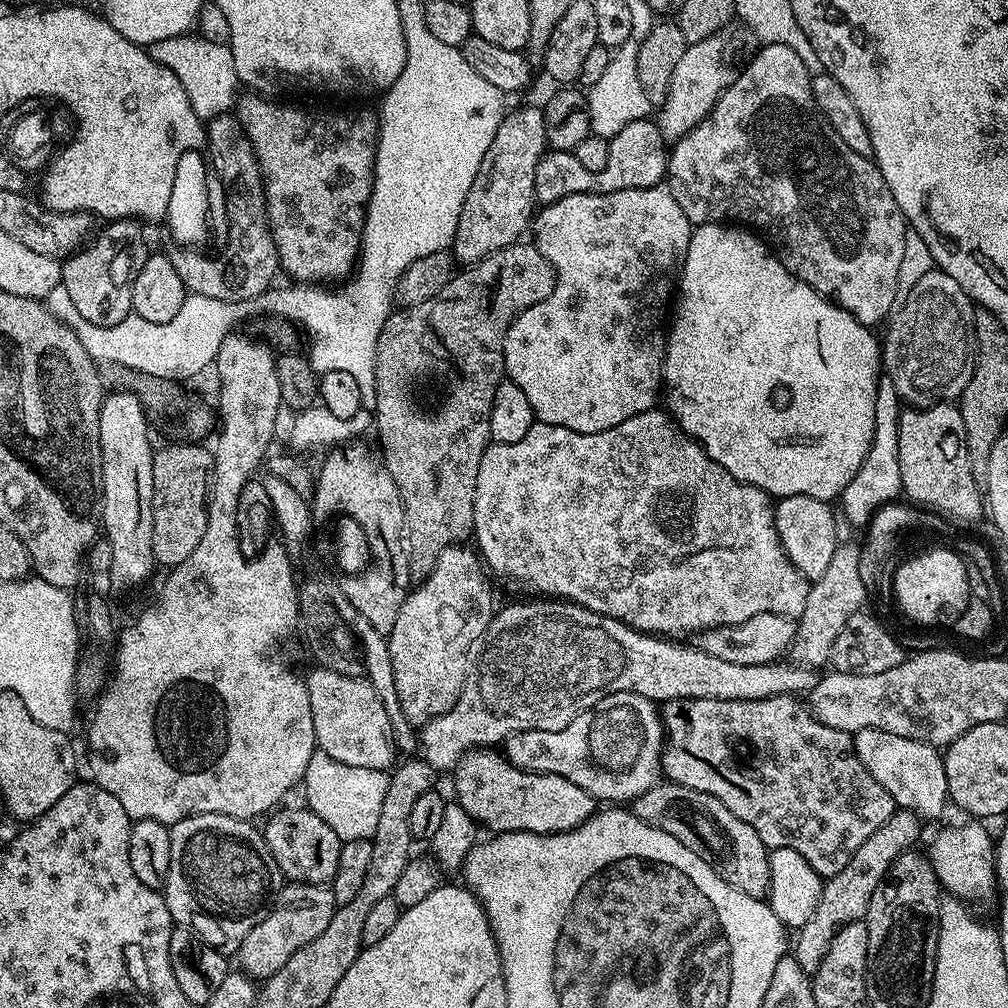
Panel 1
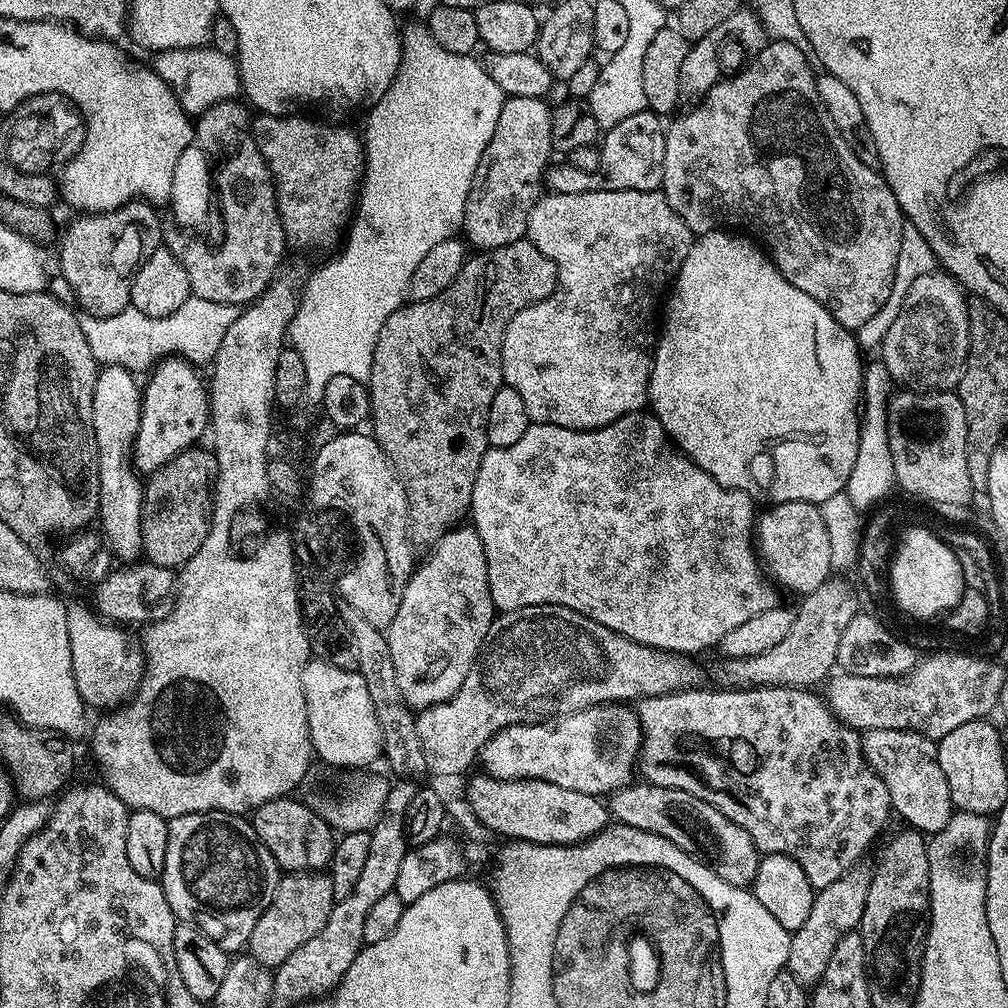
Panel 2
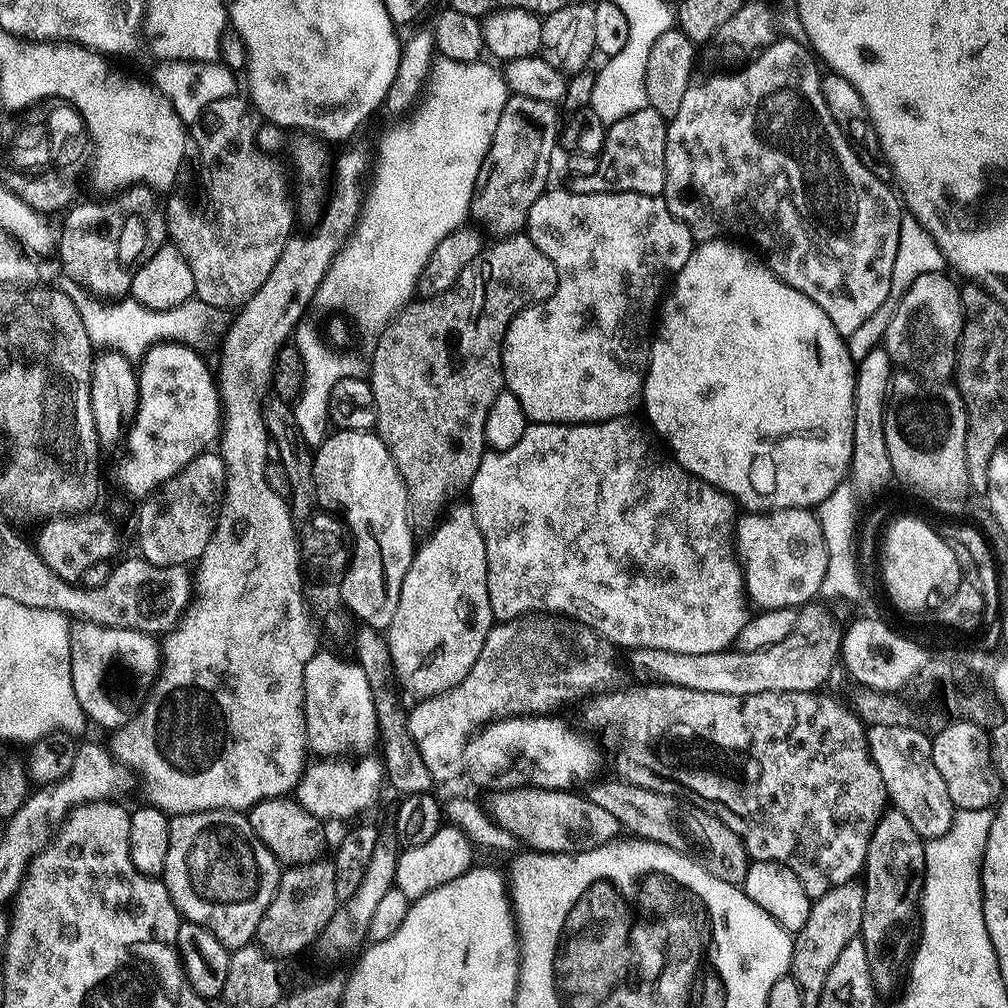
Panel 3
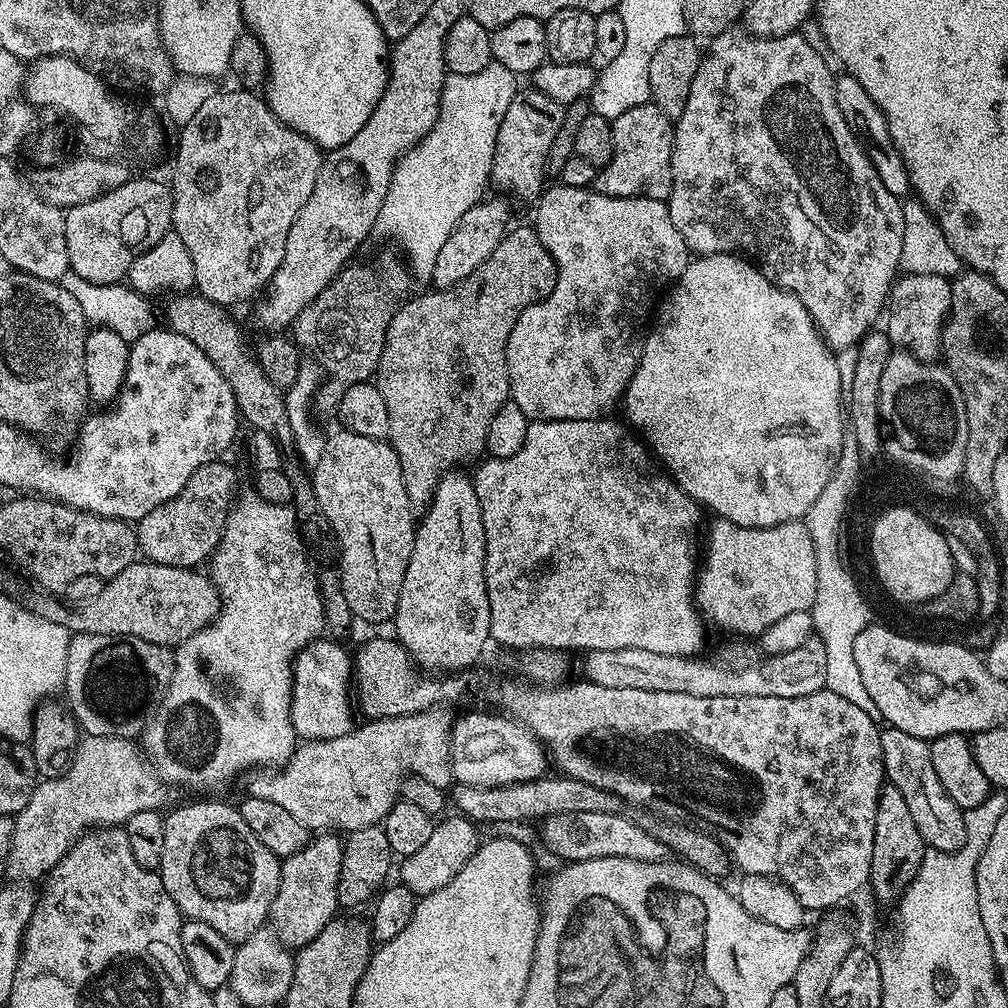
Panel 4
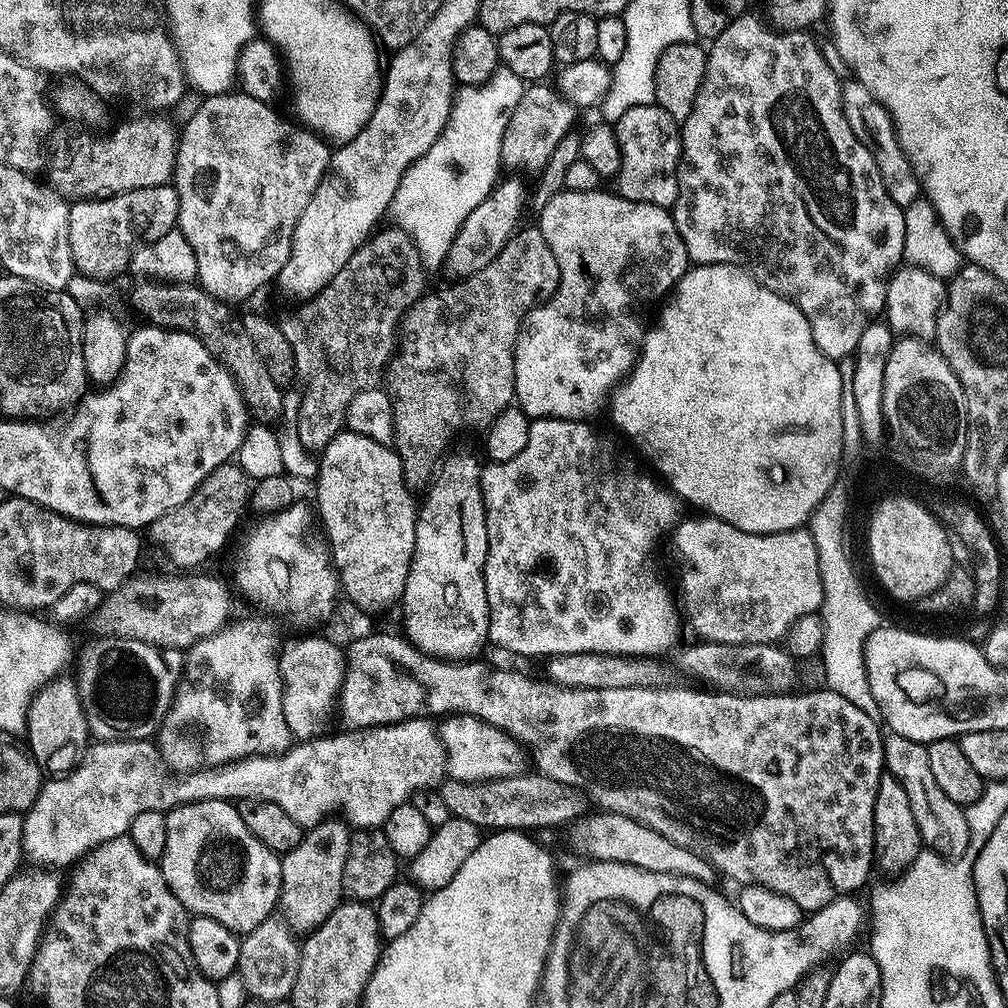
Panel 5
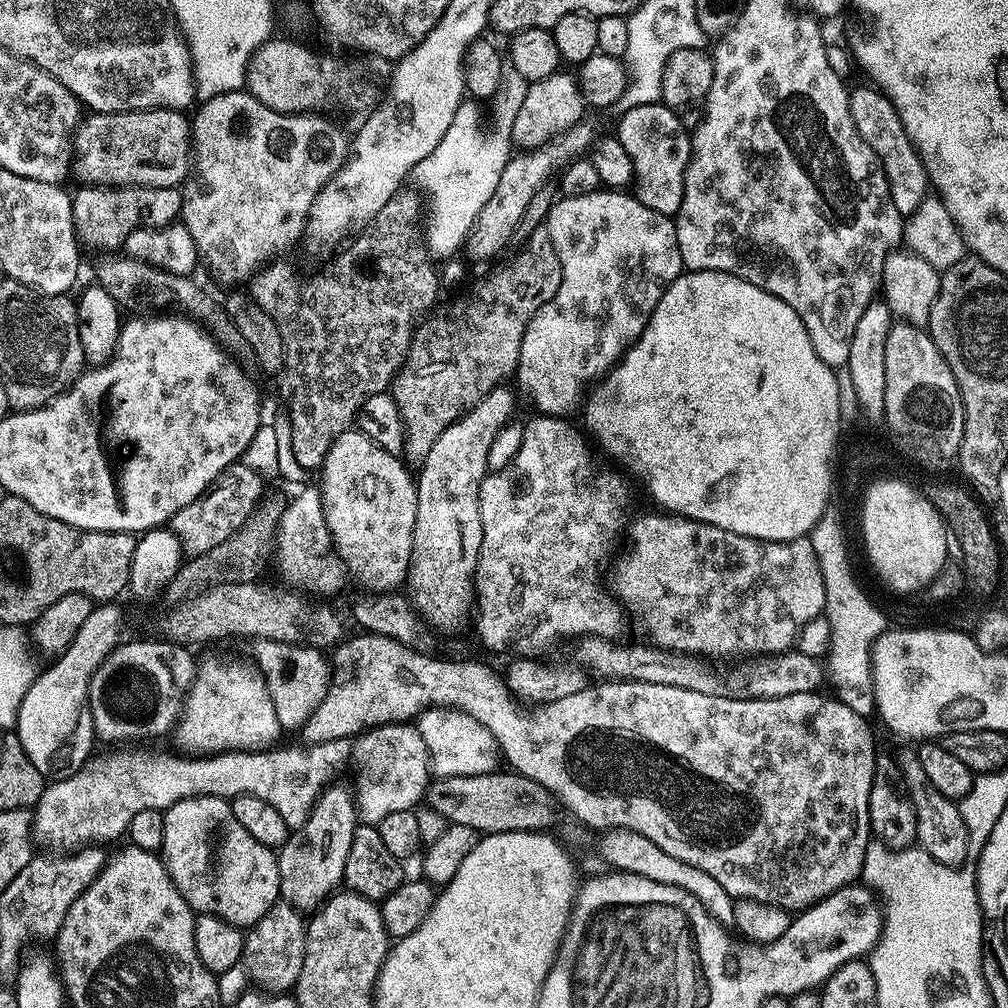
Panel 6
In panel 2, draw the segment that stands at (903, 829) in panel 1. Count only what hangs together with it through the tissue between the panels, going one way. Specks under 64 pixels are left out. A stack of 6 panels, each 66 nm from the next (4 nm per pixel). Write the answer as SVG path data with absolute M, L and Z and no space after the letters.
M857 863L838 882L830 882L830 886L819 889L816 892L816 901L810 908L810 918L806 923L791 933L790 954L788 955L787 971L791 972L801 984L814 986L826 974L826 966L830 963L830 956L834 954L834 948L847 932L855 932L859 929L860 919L866 910L866 894L870 890L872 881L872 868Z

